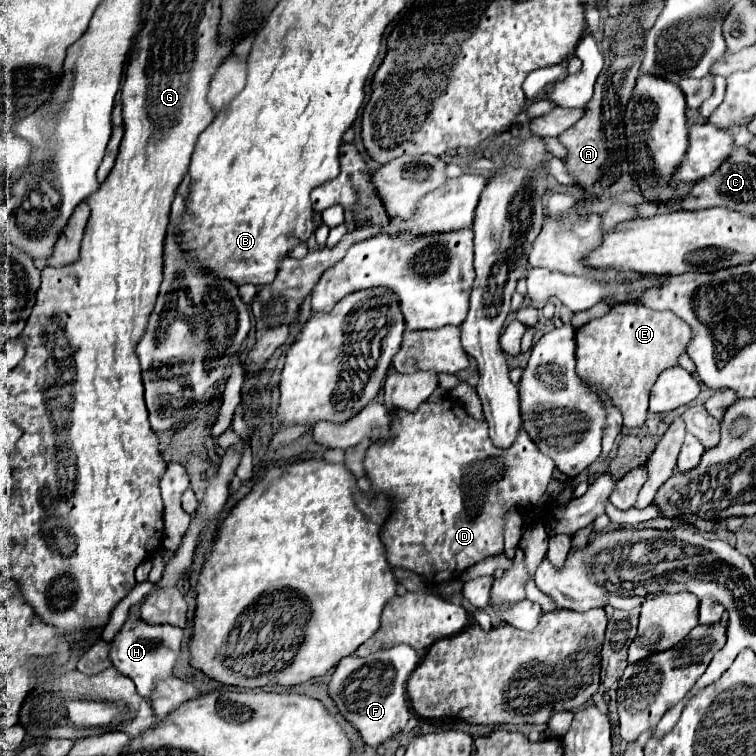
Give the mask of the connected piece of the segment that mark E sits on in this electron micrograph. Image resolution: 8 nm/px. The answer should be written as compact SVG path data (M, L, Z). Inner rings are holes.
M614 304L606 316L590 320L588 324L576 330L576 374L586 380L592 380L594 384L598 384L602 390L610 394L614 406L624 416L626 428L640 428L646 420L648 396L654 382L666 368L678 364L678 358L680 354L686 352L690 340L692 340L692 328L670 310L658 312L636 304Z

